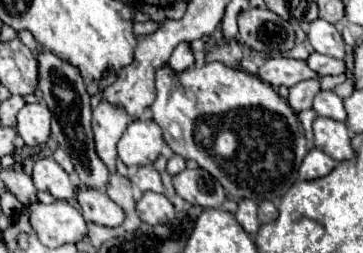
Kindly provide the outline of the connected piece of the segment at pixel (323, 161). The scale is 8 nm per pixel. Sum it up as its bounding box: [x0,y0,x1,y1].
[298,149,336,181]

